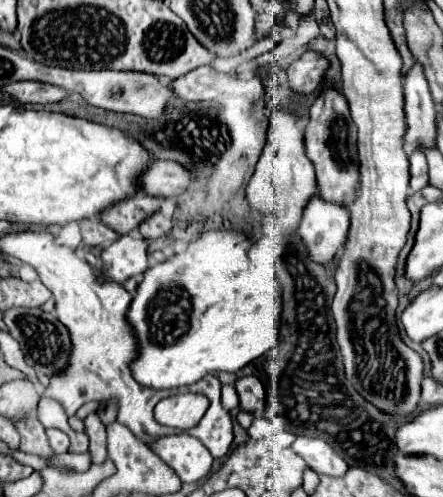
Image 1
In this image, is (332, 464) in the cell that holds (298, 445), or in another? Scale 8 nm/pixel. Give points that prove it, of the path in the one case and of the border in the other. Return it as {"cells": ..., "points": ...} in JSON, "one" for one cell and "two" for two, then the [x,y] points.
{"cells":"one","points":[[315,452]]}

